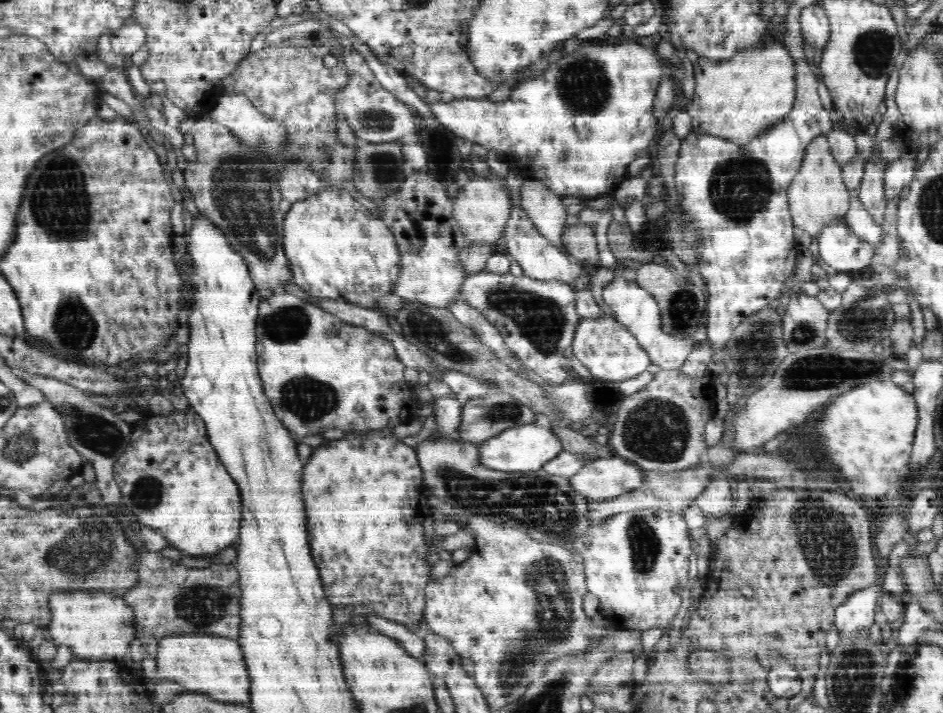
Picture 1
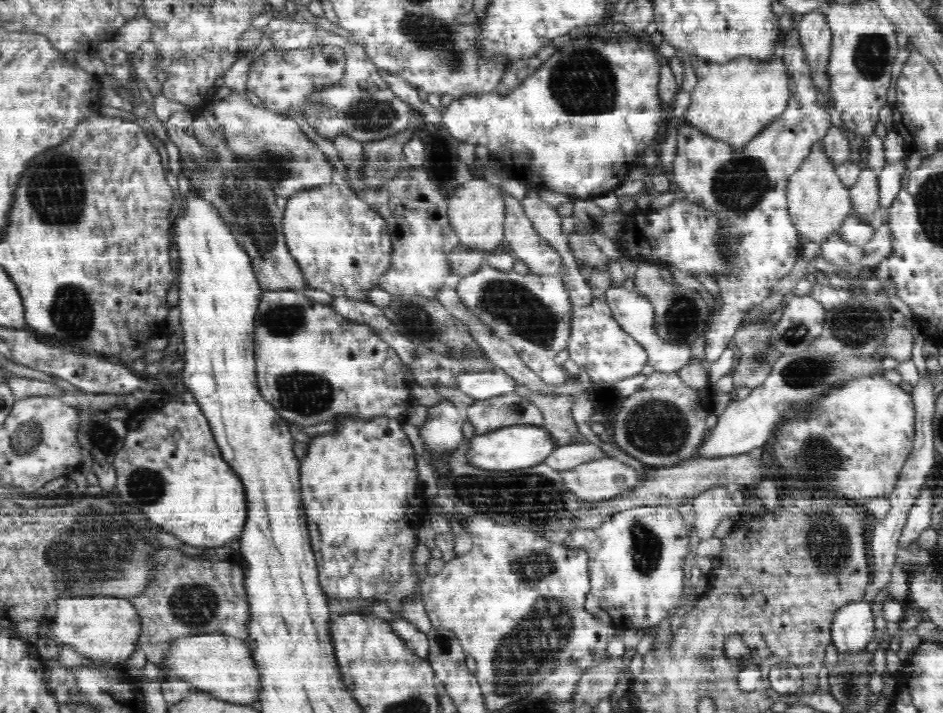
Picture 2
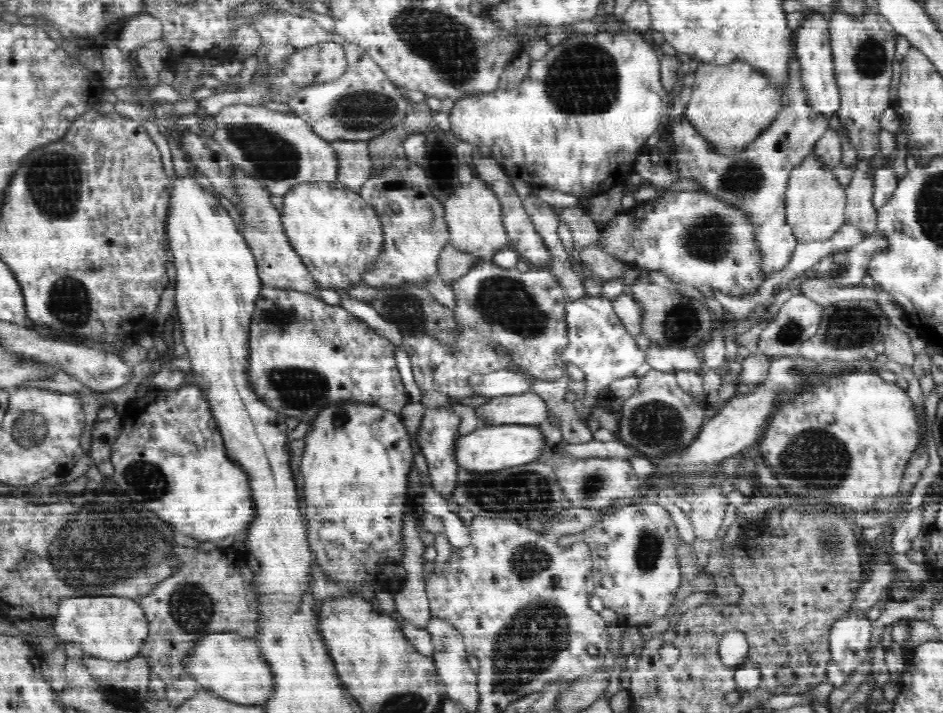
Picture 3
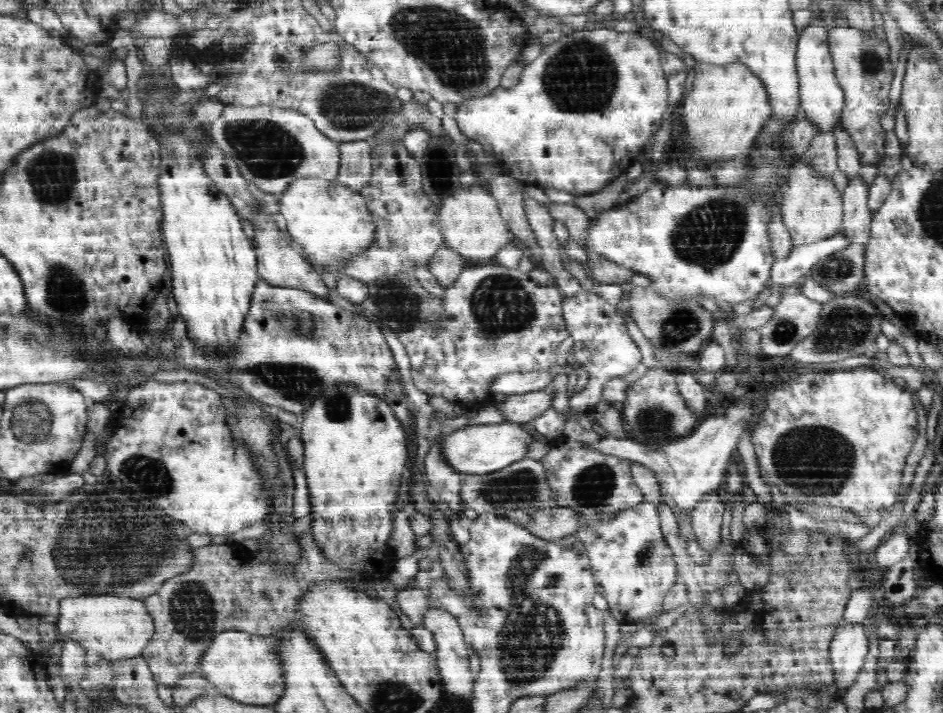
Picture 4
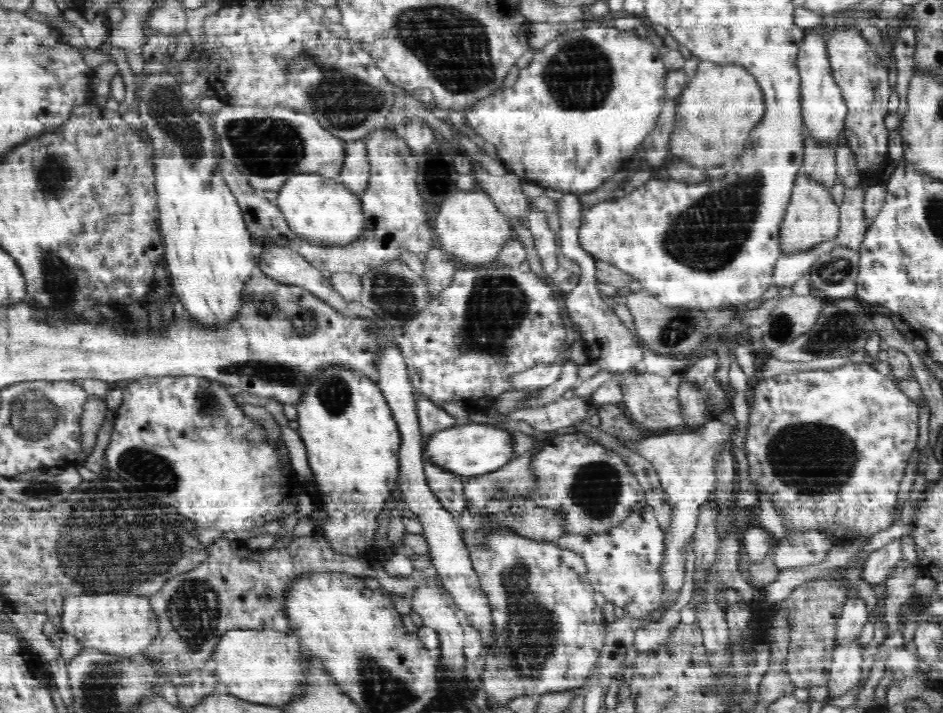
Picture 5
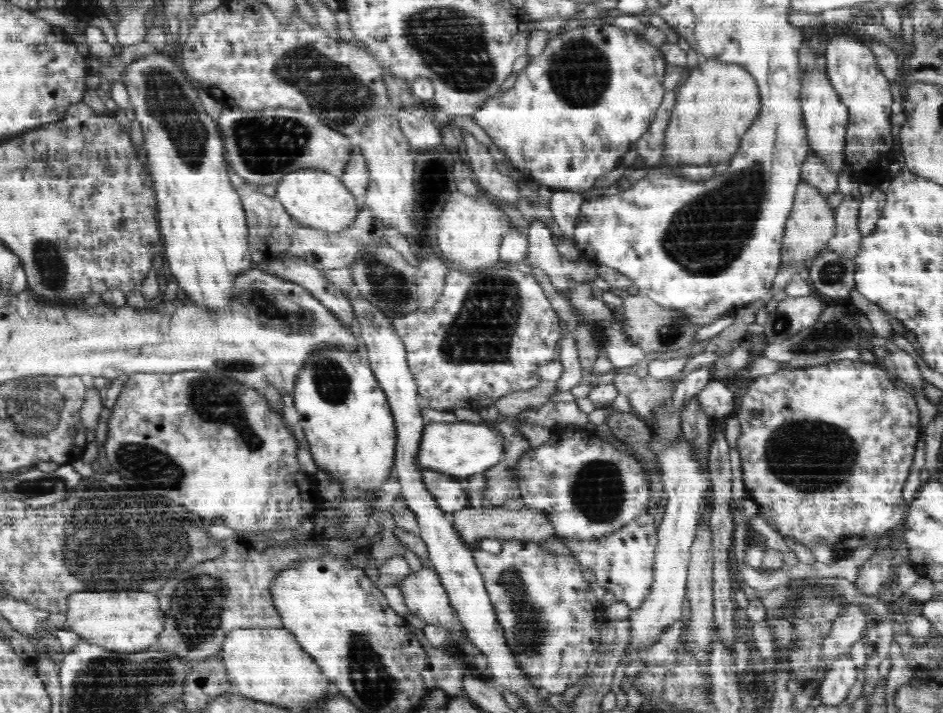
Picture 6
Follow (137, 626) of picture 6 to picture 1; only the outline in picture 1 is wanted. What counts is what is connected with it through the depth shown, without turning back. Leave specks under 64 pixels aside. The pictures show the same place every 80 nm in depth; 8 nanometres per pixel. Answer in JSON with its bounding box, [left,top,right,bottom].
[47,593,135,661]

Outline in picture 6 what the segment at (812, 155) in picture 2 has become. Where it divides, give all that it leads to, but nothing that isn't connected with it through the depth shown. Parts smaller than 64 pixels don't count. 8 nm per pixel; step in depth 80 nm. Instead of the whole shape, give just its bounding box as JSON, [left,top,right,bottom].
[782,180,835,263]

